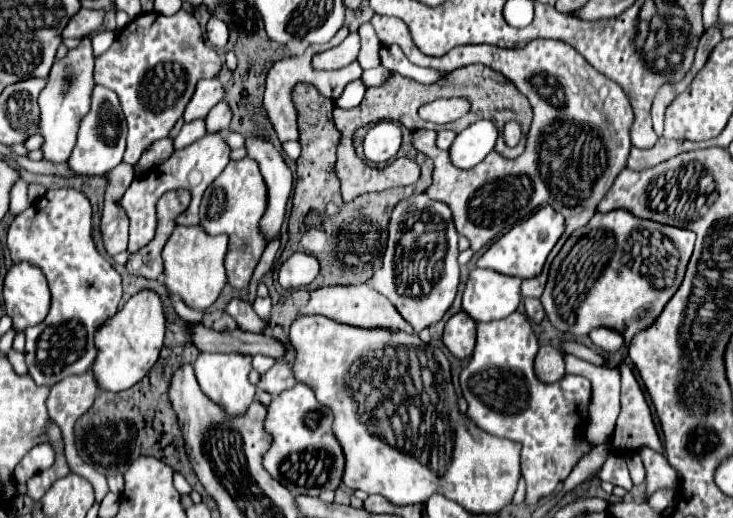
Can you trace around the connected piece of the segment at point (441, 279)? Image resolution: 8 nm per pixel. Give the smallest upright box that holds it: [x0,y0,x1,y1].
[371,193,457,333]

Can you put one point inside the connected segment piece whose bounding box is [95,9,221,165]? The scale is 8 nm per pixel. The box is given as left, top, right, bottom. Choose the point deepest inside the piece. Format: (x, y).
(154, 64)

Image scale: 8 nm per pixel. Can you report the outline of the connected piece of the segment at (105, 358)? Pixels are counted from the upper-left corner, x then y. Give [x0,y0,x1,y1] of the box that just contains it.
[91,289,165,393]

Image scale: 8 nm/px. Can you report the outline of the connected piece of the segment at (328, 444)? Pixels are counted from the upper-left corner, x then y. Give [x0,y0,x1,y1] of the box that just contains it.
[263,383,345,497]

